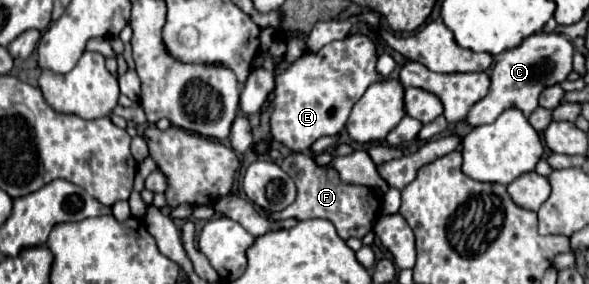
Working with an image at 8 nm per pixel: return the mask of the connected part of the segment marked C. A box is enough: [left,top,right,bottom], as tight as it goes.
[467,34,573,126]

